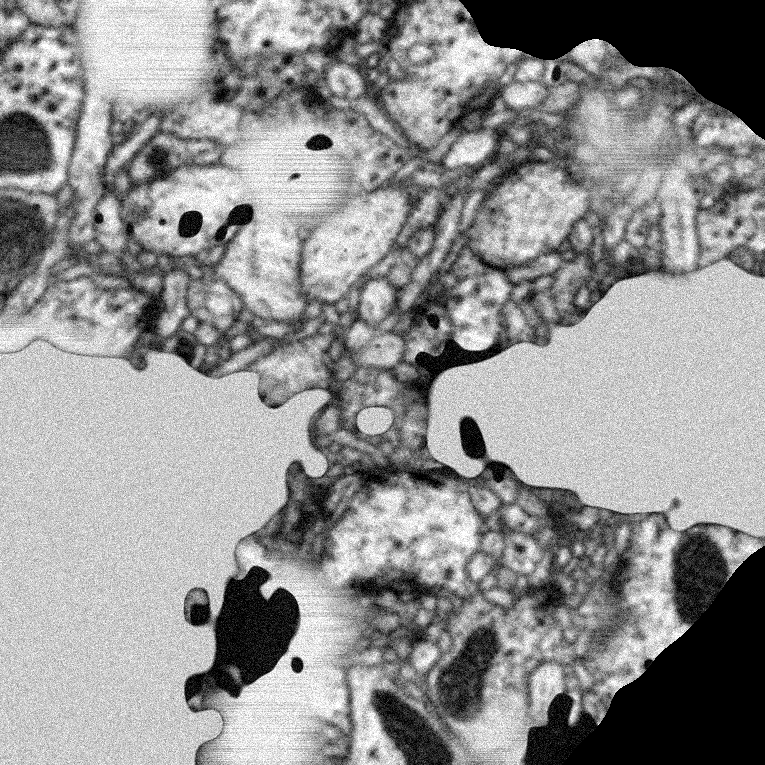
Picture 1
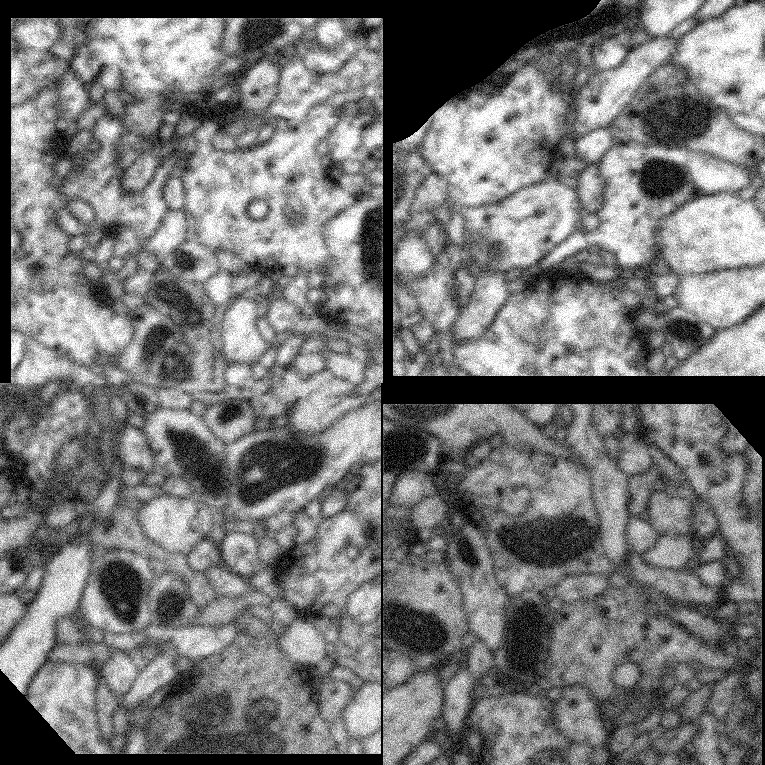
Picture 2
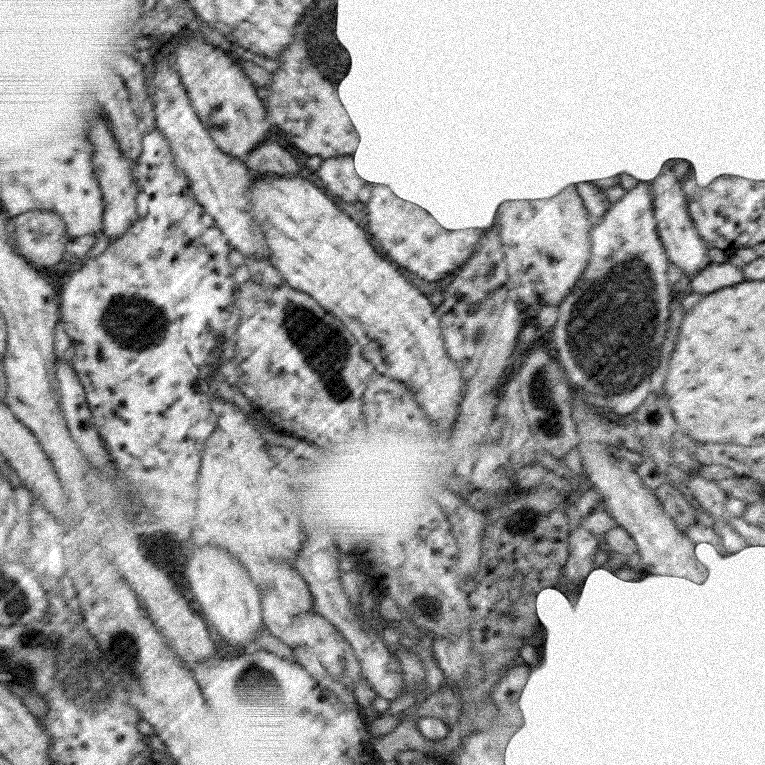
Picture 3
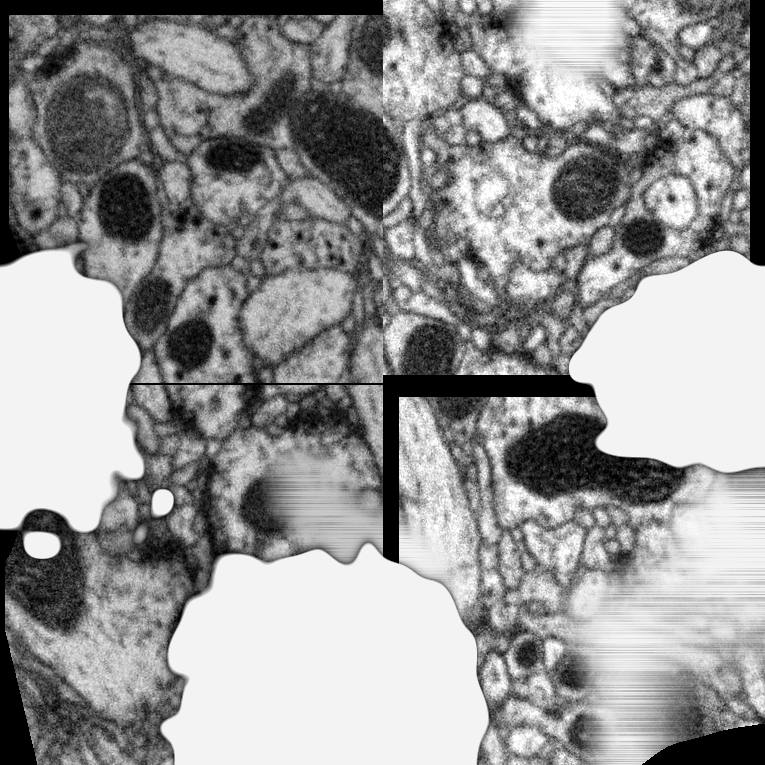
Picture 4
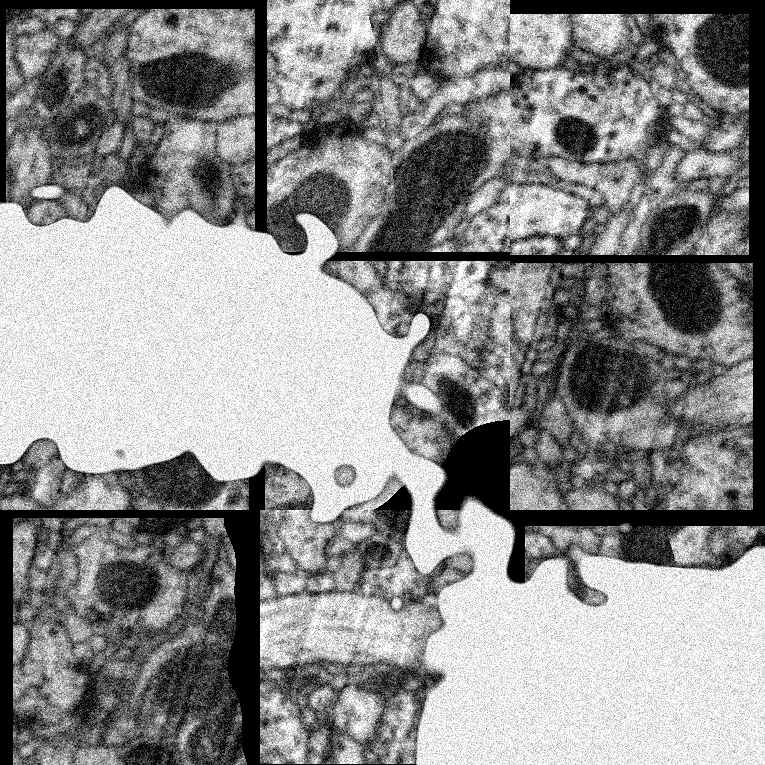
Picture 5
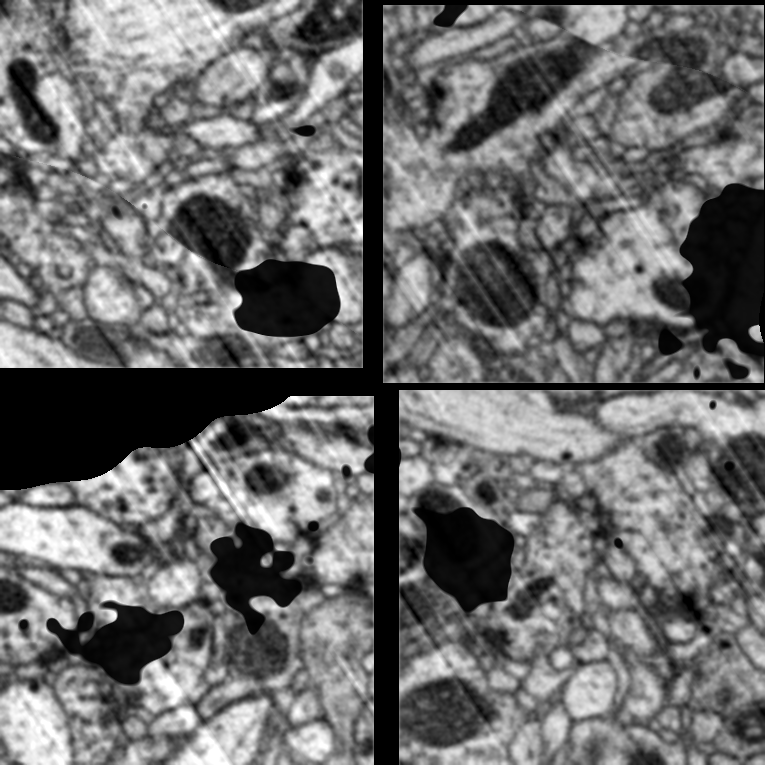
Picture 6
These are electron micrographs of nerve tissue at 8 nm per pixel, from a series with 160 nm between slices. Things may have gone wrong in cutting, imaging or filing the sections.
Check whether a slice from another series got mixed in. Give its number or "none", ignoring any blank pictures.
3

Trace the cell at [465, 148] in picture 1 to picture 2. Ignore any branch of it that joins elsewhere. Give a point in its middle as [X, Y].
[576, 588]

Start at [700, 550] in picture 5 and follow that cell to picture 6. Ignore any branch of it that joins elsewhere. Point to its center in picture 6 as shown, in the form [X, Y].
[184, 720]

